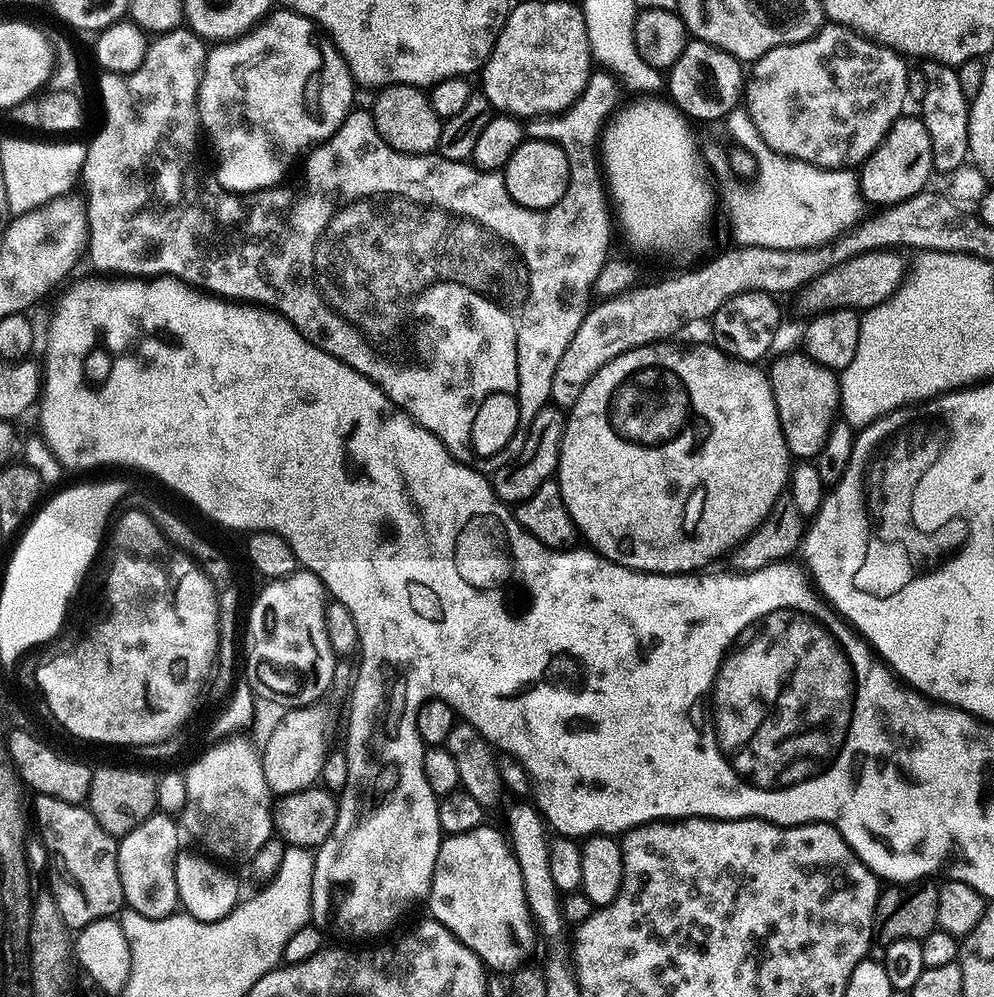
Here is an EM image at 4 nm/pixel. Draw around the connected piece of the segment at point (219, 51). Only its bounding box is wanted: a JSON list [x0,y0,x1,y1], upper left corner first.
[200,10,354,194]

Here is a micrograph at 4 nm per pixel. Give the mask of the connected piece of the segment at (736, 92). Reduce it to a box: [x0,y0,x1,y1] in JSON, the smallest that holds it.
[666,38,746,121]

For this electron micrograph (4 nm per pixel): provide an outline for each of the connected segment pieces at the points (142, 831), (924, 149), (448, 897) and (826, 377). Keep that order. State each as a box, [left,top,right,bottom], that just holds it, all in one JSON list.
[[118,812,182,919],[858,114,934,206],[426,826,534,970],[767,350,840,461]]

